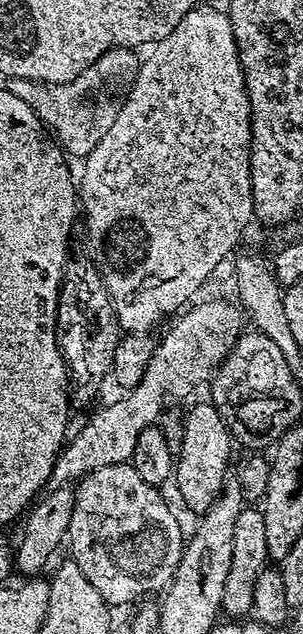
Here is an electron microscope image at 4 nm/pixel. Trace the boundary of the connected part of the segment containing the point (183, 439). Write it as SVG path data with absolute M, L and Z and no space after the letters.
M211 403L196 405L184 417L184 434L180 437L180 458L174 461L174 482L184 505L195 515L204 514L224 490L229 476L228 460L234 442L220 412Z

